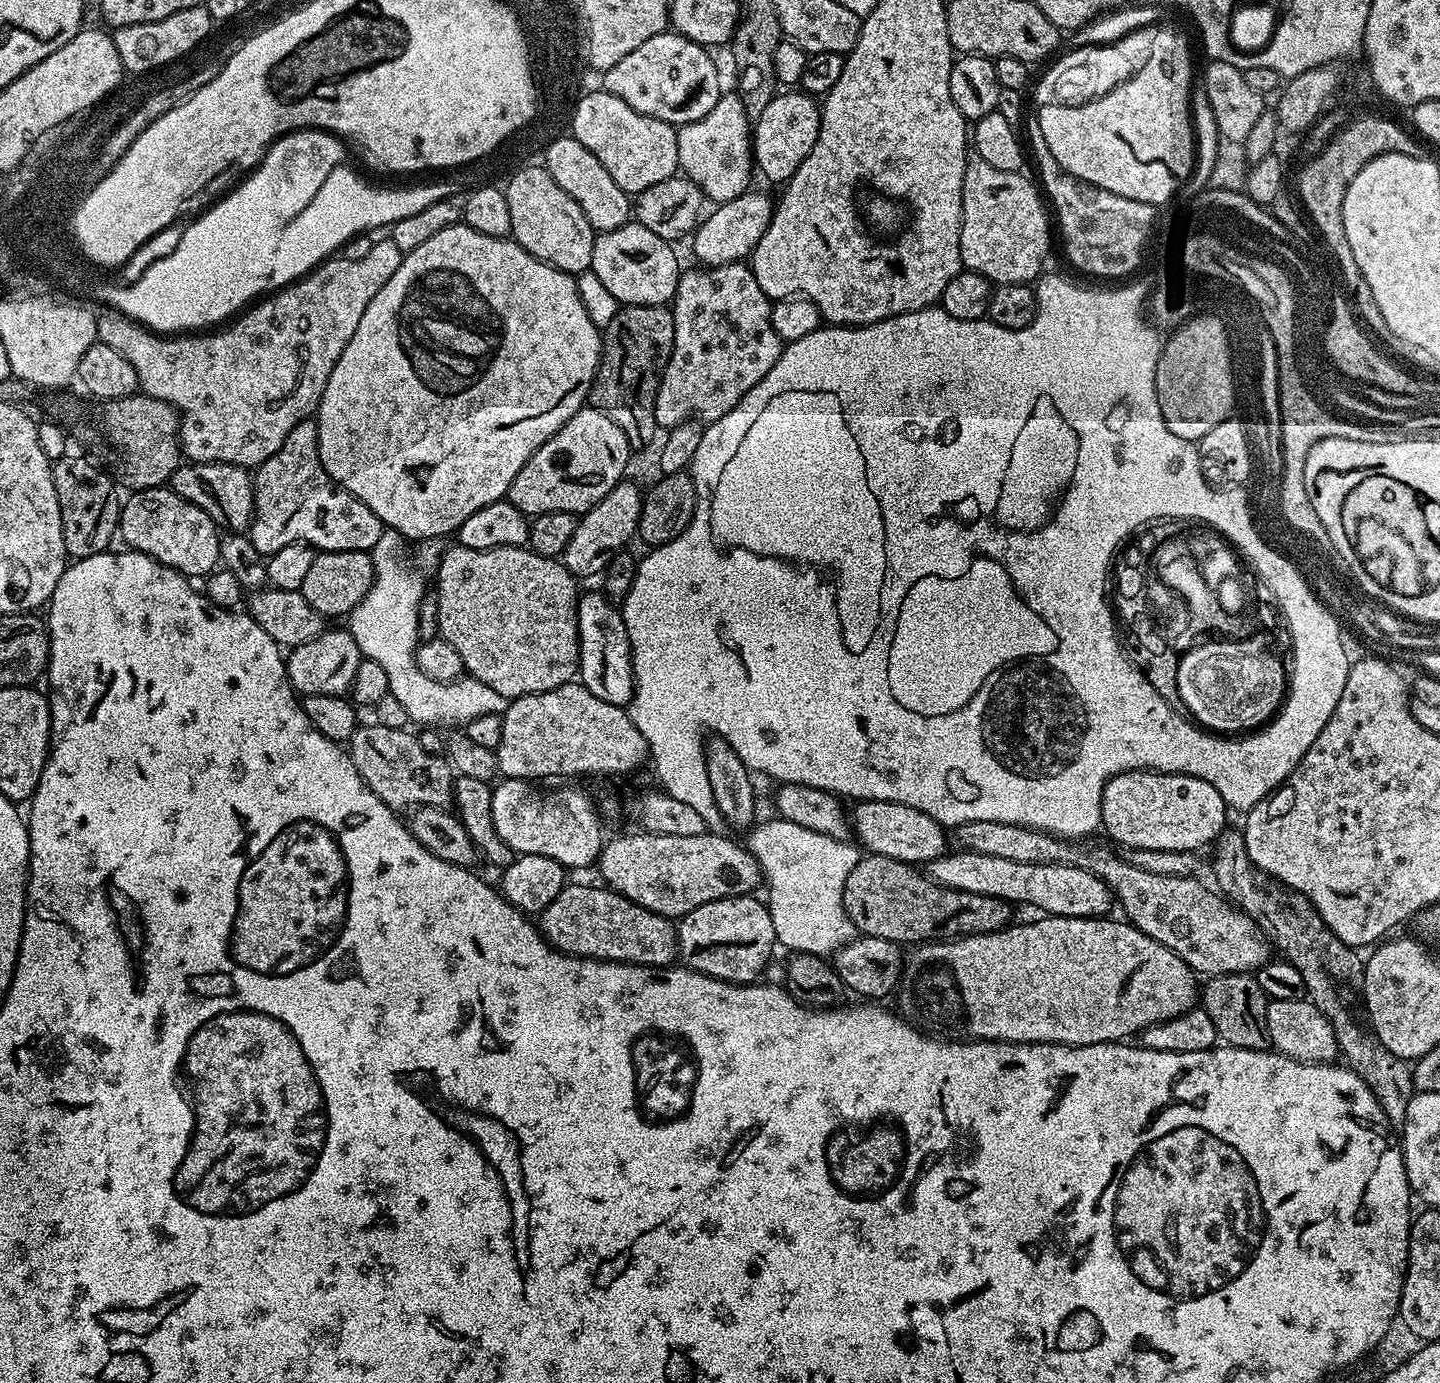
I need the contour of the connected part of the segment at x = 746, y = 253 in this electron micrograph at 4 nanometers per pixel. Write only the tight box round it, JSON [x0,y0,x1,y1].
[691,190,773,266]

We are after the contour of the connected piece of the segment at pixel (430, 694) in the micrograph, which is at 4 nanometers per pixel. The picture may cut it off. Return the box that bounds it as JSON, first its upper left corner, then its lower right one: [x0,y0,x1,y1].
[346,530,506,726]

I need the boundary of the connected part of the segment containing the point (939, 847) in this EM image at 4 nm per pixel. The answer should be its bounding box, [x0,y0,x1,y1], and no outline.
[850,800,950,866]

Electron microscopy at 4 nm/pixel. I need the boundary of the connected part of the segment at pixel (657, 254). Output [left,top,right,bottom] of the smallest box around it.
[590,222,682,305]

